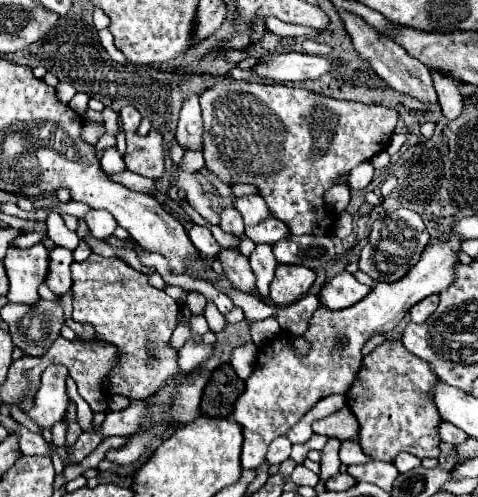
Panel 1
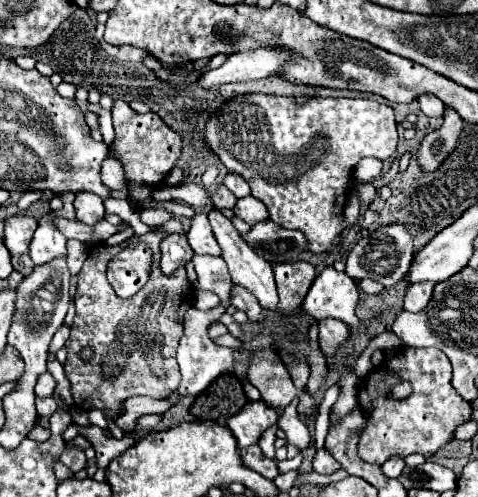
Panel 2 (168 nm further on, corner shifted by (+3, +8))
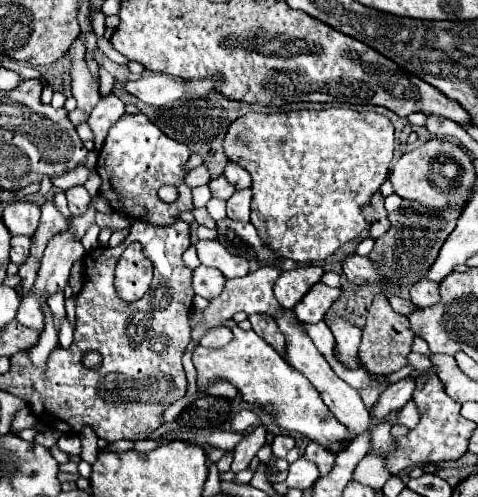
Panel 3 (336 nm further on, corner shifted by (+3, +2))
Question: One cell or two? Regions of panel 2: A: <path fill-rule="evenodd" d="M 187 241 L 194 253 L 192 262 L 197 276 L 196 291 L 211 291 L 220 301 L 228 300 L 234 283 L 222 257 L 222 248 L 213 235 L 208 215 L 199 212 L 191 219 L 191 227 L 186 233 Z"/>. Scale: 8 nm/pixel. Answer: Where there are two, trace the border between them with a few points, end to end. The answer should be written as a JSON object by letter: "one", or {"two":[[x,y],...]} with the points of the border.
{"A":{"two":[[194,254],[209,254],[221,257]]}}

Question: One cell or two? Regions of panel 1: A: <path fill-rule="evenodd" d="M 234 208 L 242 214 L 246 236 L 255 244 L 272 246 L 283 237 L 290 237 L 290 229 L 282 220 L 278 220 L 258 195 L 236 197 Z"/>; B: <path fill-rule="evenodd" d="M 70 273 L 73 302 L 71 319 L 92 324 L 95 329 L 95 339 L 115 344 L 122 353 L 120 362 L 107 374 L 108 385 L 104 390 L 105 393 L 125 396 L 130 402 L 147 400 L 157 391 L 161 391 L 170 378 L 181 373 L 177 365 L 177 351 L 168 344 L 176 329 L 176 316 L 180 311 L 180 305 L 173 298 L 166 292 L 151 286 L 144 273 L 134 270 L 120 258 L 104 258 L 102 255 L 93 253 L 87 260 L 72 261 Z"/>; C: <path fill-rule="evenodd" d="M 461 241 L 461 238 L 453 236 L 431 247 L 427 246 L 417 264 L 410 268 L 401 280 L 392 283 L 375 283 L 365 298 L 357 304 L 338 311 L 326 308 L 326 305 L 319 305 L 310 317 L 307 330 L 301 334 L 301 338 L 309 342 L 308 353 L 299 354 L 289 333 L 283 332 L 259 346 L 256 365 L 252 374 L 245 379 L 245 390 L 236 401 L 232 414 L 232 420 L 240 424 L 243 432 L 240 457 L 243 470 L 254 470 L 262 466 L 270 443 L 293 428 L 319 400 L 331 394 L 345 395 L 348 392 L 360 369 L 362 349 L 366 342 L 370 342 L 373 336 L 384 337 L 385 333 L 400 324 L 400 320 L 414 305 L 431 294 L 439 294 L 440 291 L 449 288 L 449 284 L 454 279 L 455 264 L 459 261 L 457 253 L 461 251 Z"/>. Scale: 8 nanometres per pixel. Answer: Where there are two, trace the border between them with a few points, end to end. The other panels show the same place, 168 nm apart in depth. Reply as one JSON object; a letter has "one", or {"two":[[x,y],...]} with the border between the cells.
{"A":{"two":[[274,217],[264,219],[253,226],[245,227]]},"B":"one","C":"one"}

